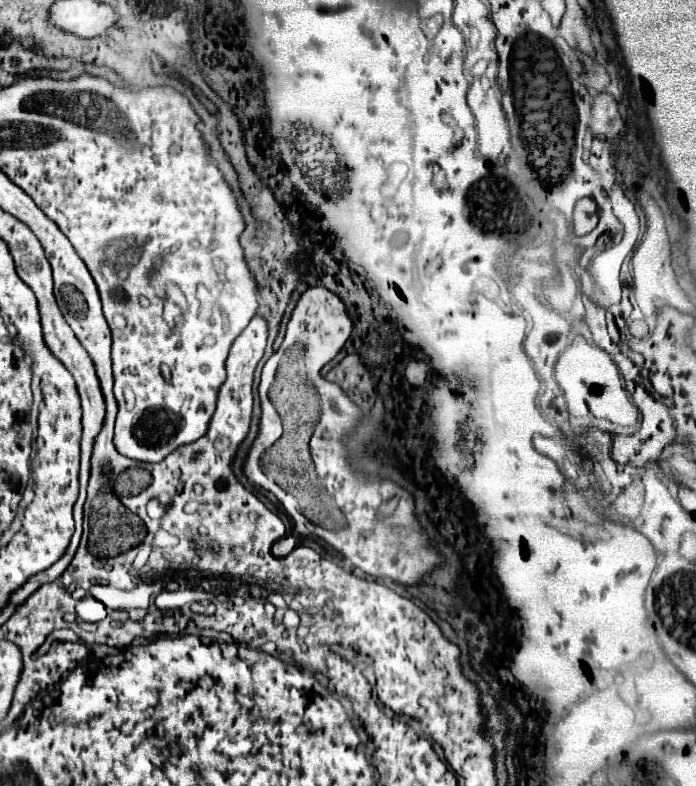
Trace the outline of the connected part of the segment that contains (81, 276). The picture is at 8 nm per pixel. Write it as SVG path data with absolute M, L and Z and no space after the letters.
M26 196L26 226L36 234L36 238L40 240L46 258L52 266L54 272L54 294L58 300L58 306L66 318L66 322L70 324L70 328L74 330L76 338L80 340L80 344L88 350L96 370L98 370L98 378L100 378L100 386L102 392L106 396L106 420L116 420L116 412L118 412L118 404L112 392L112 358L110 358L110 346L112 346L112 338L110 338L110 328L108 322L102 314L102 304L100 304L100 296L96 290L96 284L86 268L86 264L80 260L80 256L74 252L70 240L58 230L58 226L48 220L44 216L44 212L32 202L30 196Z

